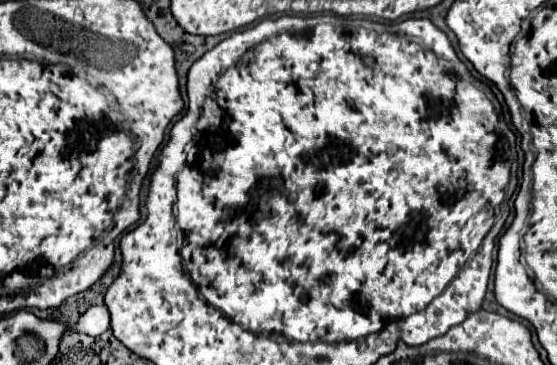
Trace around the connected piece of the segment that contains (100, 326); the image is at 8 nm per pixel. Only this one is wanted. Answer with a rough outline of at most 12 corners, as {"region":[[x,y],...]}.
{"region":[[104,305],[78,317],[74,331],[98,337],[110,327]]}

